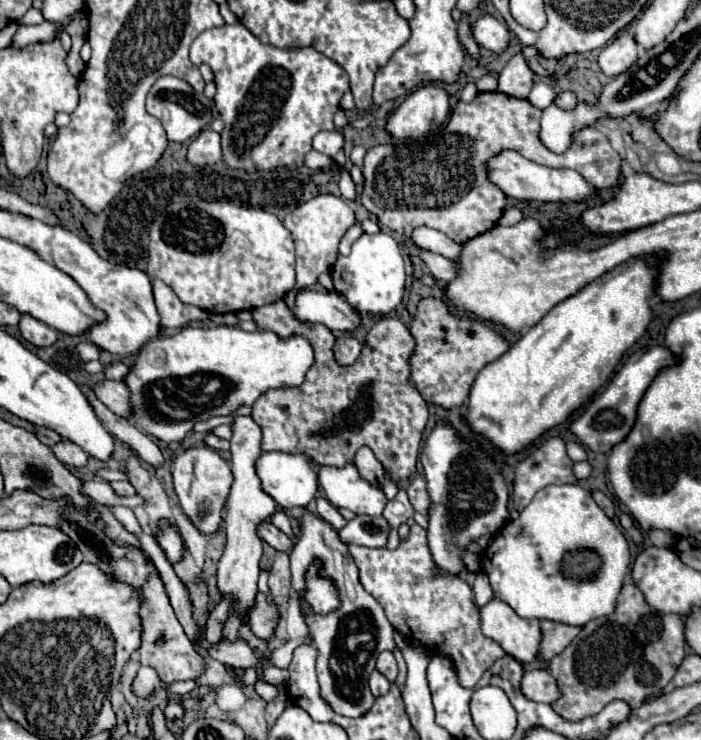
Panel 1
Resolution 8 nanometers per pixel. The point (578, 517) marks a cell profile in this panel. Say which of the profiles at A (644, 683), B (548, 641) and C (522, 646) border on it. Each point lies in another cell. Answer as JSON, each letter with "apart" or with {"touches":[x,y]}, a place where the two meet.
{"A":{"touches":[612,611]},"B":{"touches":[561,622]},"C":{"touches":[515,611]}}

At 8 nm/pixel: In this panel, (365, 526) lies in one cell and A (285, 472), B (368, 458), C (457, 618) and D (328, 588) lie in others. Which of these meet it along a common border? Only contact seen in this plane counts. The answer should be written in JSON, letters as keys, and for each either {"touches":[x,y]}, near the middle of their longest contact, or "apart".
{"A":"apart","B":"apart","C":{"touches":[366,546]},"D":"apart"}

